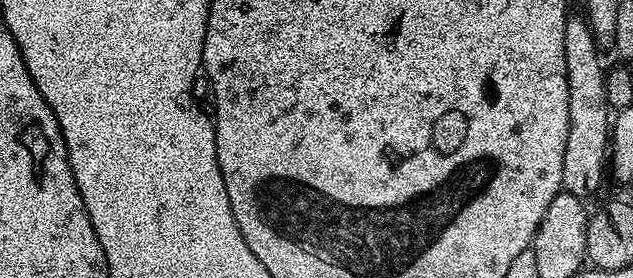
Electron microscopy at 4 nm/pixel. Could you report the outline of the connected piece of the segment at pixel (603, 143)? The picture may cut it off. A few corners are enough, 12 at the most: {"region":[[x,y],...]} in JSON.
{"region":[[565,23],[569,135],[562,192],[590,199],[609,161],[613,109],[601,46]]}

